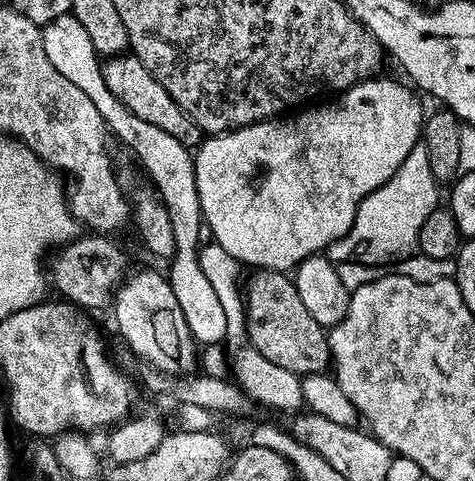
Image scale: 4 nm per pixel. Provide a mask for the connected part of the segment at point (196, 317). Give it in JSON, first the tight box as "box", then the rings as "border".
{"box":[41,20,227,347],"border":[[[62,20],[47,24],[41,31],[43,48],[47,52],[47,60],[59,68],[62,76],[67,76],[75,88],[80,88],[95,104],[99,116],[103,116],[108,133],[117,138],[133,150],[138,158],[140,169],[146,179],[161,198],[162,204],[167,208],[167,216],[171,216],[171,229],[175,235],[175,252],[168,263],[167,277],[171,284],[171,292],[175,292],[175,300],[179,300],[179,308],[183,312],[183,320],[187,320],[187,328],[191,332],[193,341],[202,347],[210,346],[216,342],[224,343],[227,332],[226,315],[222,305],[211,288],[210,281],[203,276],[200,268],[198,249],[202,245],[201,230],[203,234],[203,219],[199,192],[195,184],[195,168],[193,167],[194,155],[190,147],[179,144],[175,136],[163,132],[163,128],[155,128],[155,124],[147,124],[147,120],[139,120],[135,112],[131,112],[118,98],[103,84],[101,71],[102,59],[91,44],[91,38],[83,25],[74,20]]]}

